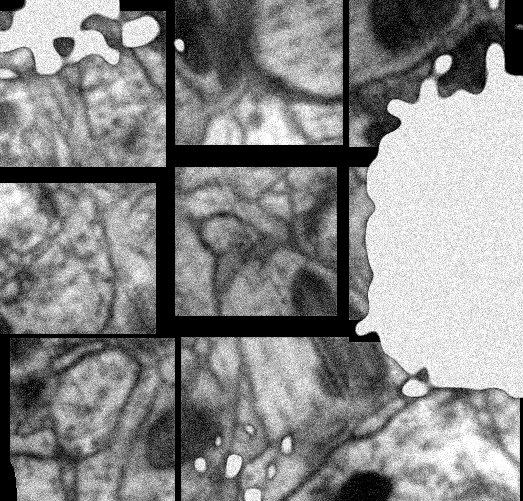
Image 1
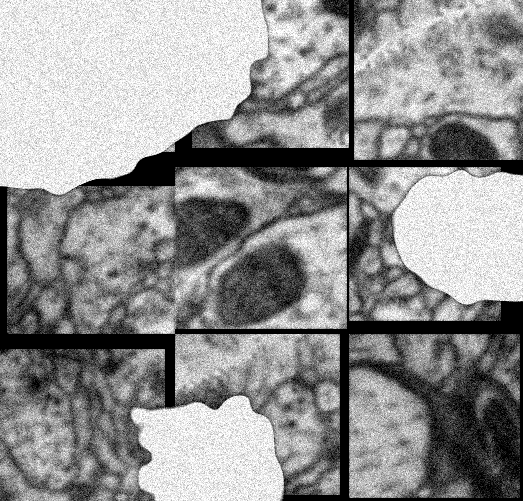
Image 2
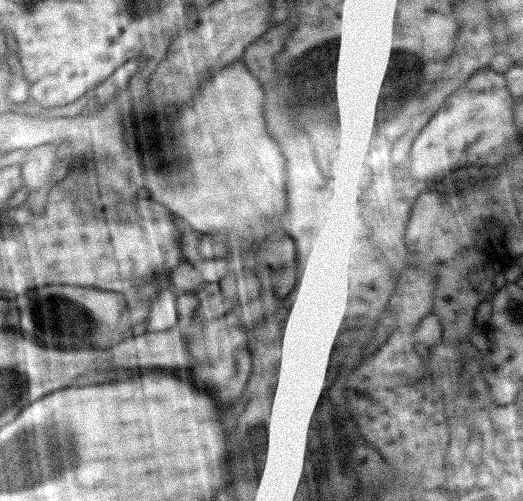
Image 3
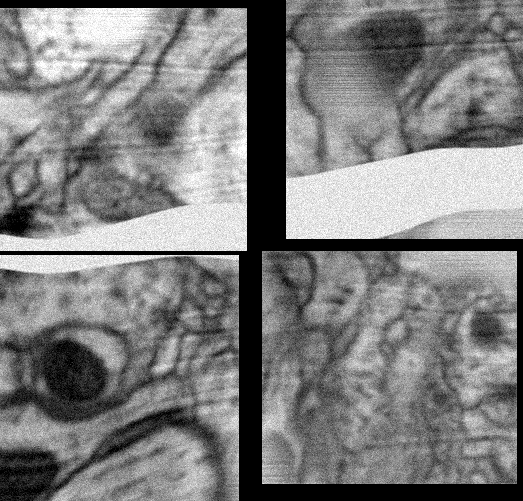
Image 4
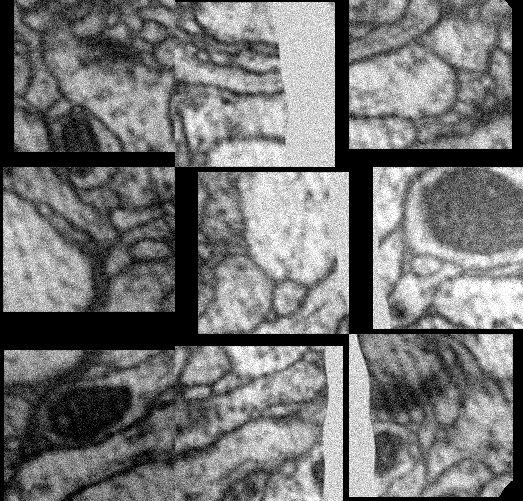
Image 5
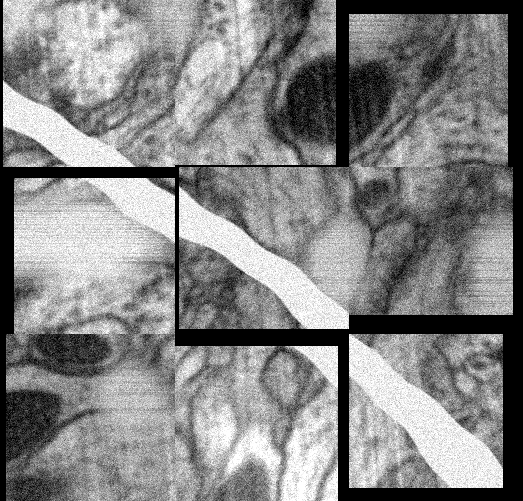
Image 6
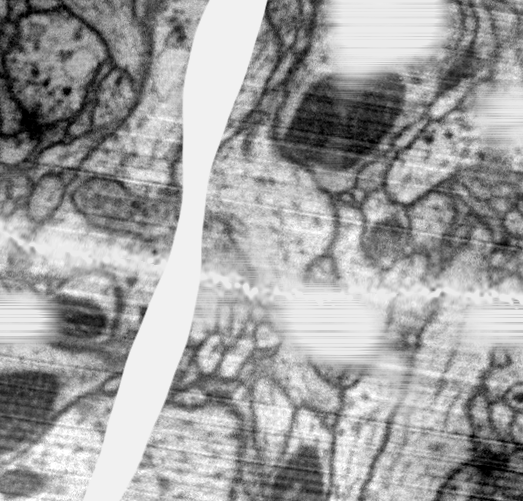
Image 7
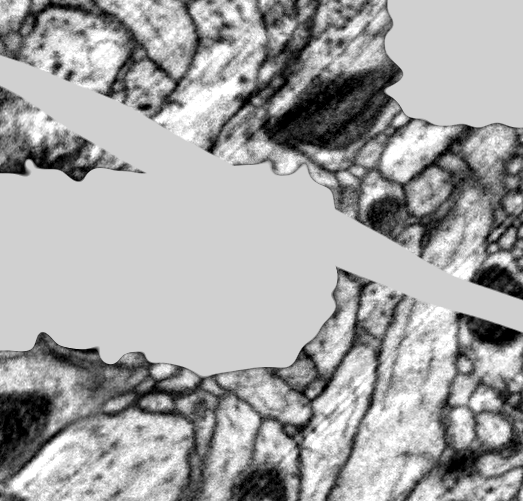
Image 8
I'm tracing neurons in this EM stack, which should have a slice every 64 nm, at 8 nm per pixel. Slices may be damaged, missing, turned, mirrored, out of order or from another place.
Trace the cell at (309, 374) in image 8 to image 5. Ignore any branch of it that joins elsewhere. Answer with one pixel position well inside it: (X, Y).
(209, 363)

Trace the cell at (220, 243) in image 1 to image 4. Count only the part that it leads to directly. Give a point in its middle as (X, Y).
(297, 268)

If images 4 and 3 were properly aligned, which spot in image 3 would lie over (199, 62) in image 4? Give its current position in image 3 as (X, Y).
(188, 74)

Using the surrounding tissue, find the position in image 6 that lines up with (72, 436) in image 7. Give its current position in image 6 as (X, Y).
(73, 447)

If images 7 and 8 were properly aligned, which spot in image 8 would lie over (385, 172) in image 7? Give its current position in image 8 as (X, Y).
(382, 149)

